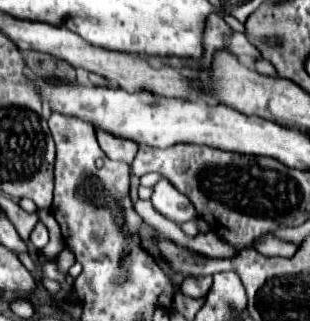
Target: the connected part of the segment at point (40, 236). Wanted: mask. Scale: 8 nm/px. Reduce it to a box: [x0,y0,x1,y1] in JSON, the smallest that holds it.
[30,223,50,249]

